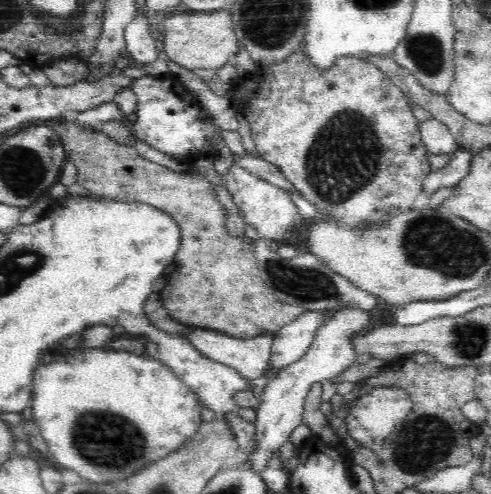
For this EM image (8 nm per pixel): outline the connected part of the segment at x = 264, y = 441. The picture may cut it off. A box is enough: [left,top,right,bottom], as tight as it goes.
[246,306,370,474]

